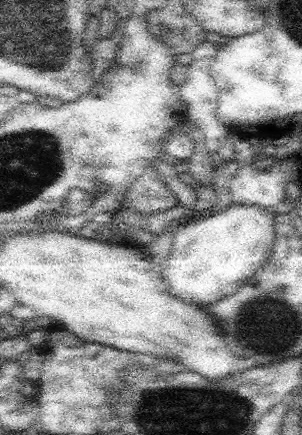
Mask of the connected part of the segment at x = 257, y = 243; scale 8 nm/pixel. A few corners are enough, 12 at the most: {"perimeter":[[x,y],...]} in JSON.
{"perimeter":[[232,202],[183,222],[162,265],[206,309],[272,255],[276,216]]}

